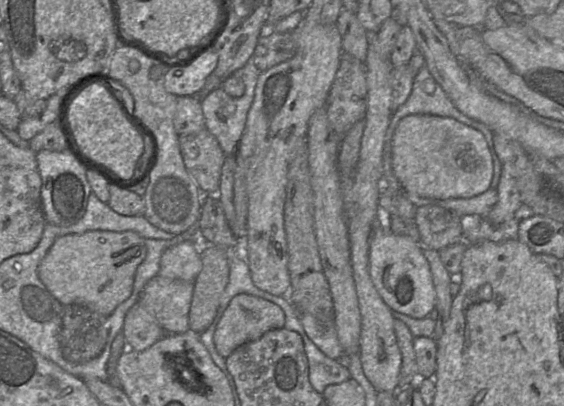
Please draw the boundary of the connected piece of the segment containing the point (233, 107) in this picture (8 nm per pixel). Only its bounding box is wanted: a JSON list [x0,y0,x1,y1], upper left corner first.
[201,59,260,155]

